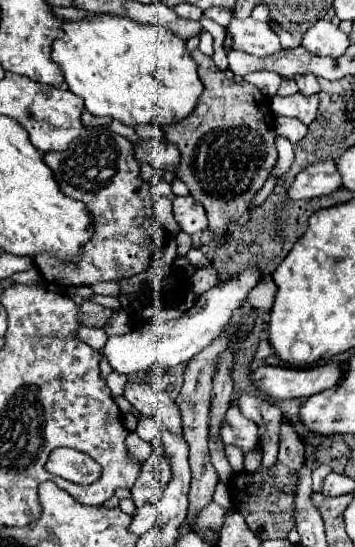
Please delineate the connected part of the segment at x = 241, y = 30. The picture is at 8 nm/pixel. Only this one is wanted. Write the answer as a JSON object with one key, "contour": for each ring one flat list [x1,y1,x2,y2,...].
{"contour":[[233,18,225,28,225,34,233,38,233,48,245,50,247,54,253,54,257,58,267,58,273,52,281,50,279,36,271,32,267,22,257,22,253,18,247,20]]}

